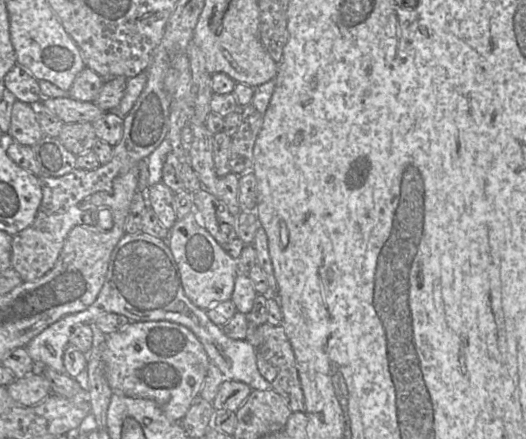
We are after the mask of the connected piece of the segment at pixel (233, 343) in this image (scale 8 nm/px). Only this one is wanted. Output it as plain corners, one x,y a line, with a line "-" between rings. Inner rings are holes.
144,232
125,233
112,251
105,281
95,301
86,309
68,314
48,326
31,339
25,349
36,365
46,365
62,373
54,365
55,357
57,352
63,356
72,331
107,313
122,314
130,321
165,320
183,325
200,340
210,363
220,369
226,380
241,381
253,390
272,390
271,384
258,370
256,349
252,343
228,337
204,309
194,305
186,296
177,263
164,239

